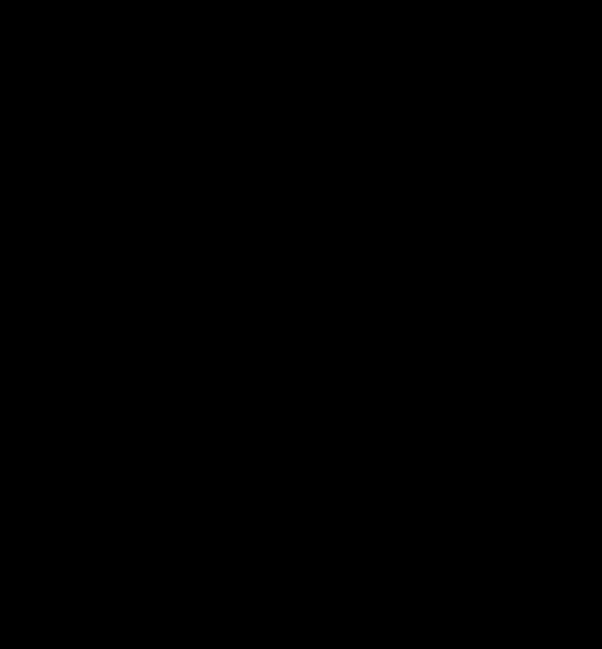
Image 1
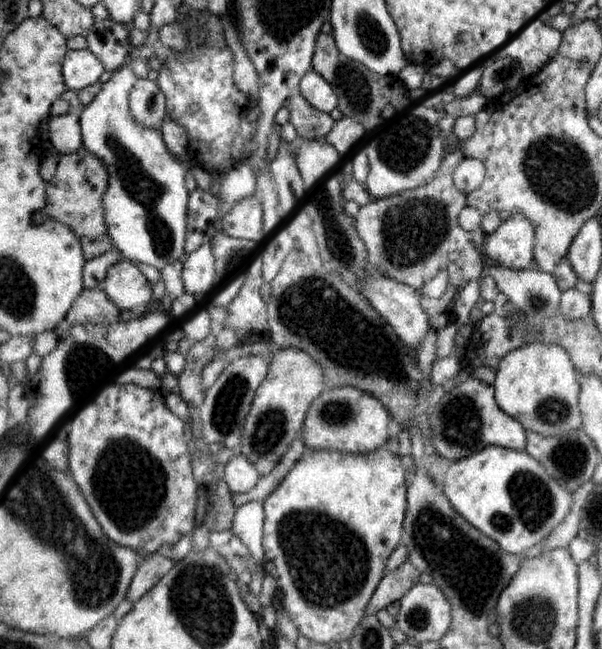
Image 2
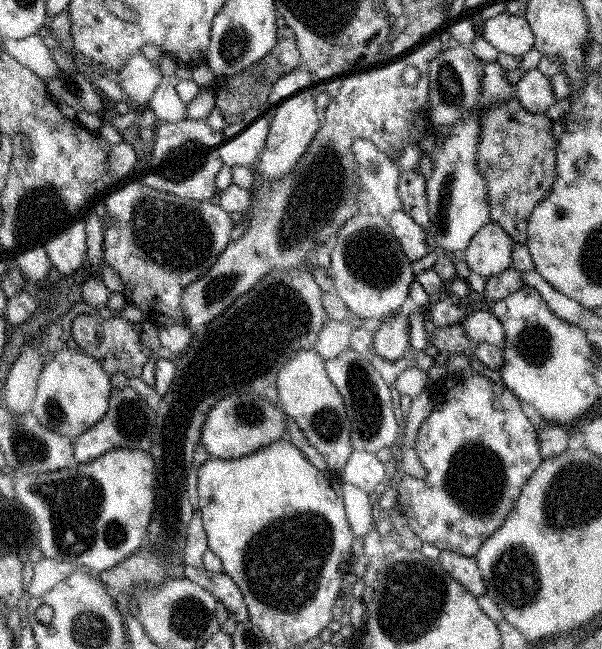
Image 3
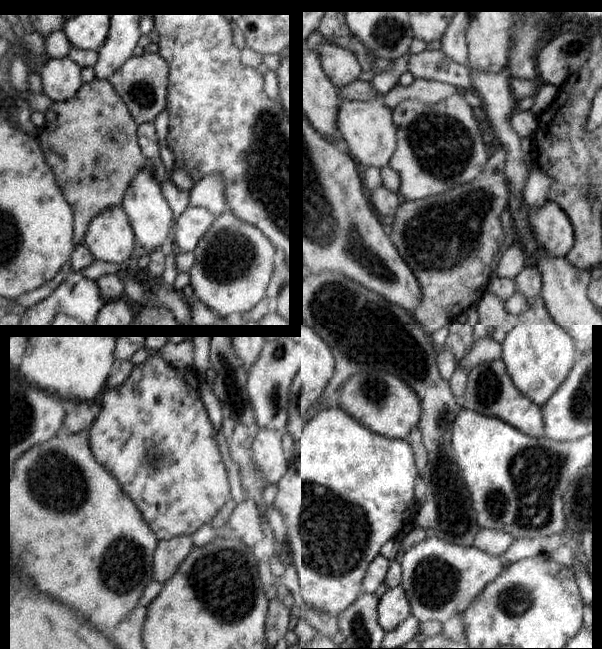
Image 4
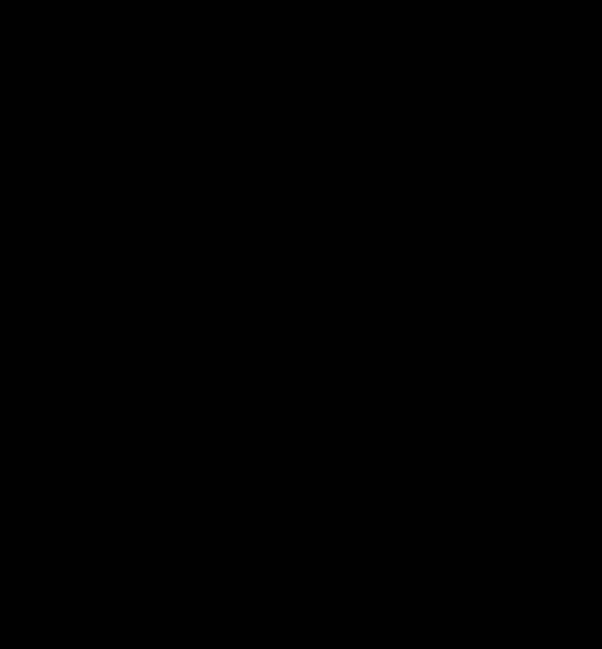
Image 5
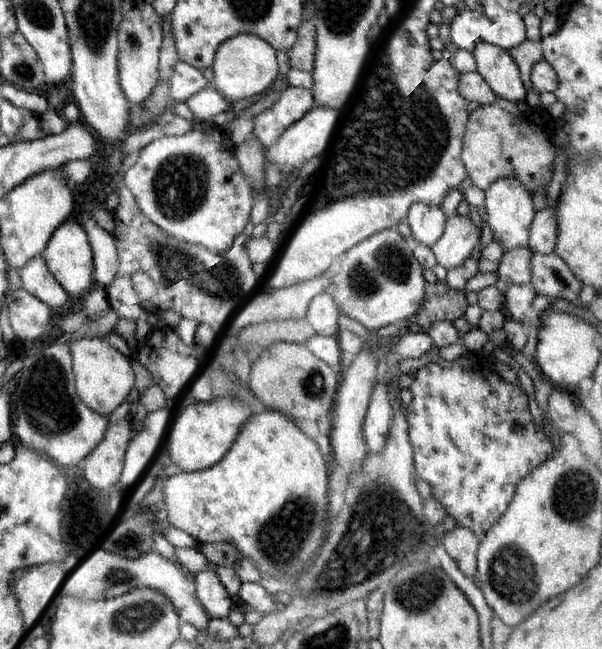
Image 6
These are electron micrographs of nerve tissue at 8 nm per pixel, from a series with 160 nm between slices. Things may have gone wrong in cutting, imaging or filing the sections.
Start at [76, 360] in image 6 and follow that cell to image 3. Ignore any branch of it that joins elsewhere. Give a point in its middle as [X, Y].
[73, 391]

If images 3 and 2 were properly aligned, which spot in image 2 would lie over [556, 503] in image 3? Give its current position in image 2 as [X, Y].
[49, 507]

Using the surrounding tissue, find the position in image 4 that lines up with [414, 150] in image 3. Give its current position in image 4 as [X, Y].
[190, 145]

